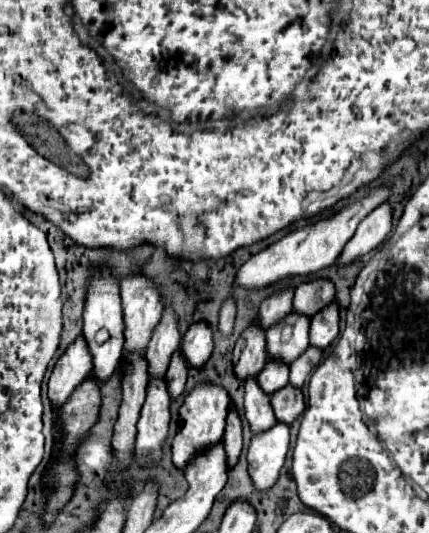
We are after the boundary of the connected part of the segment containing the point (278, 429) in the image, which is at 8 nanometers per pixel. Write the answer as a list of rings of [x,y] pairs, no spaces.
[[[276,422],[272,428],[254,434],[248,448],[250,478],[258,490],[270,488],[284,464],[290,444],[290,432],[284,422]]]

